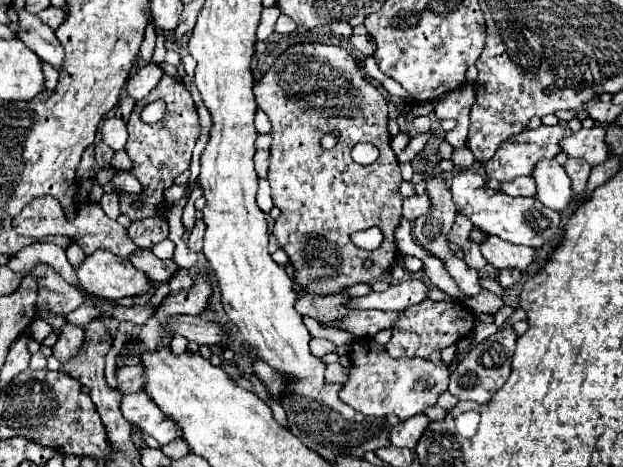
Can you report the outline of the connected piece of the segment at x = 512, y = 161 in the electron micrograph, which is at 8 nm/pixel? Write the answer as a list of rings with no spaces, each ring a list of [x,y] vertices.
[[[540,126],[538,130],[528,130],[526,128],[518,136],[506,140],[504,144],[500,144],[494,158],[486,162],[488,178],[498,180],[498,182],[508,182],[508,180],[514,180],[518,176],[532,176],[534,166],[540,160],[552,160],[562,152],[560,150],[560,140],[562,138],[564,138],[562,136],[562,126]]]

